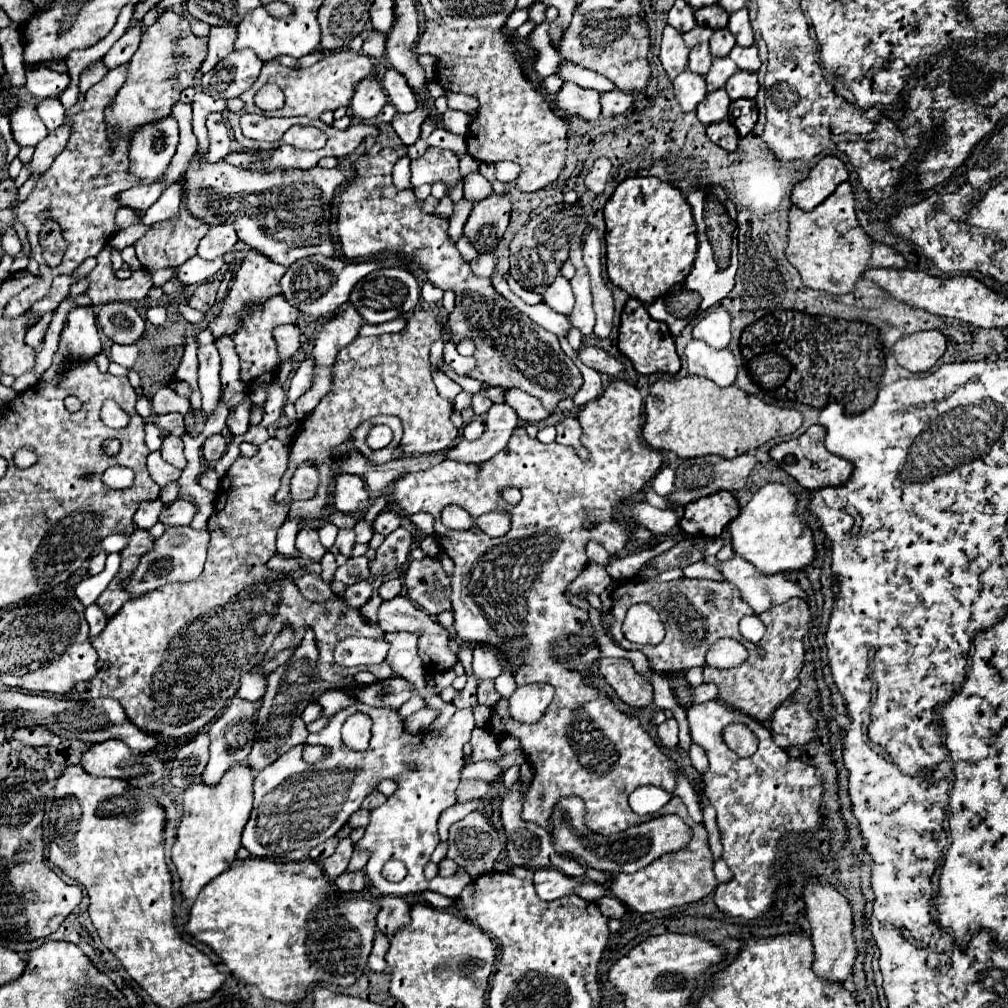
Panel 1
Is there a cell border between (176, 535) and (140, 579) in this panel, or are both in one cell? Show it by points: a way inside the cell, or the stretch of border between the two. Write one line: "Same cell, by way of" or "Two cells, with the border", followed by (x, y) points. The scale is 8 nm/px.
Same cell, by way of (141, 571)

